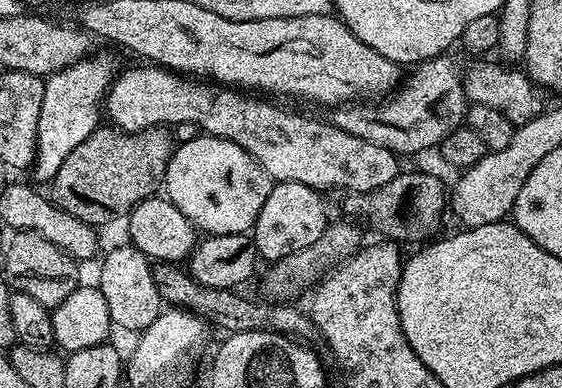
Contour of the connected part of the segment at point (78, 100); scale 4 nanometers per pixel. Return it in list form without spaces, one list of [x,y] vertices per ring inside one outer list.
[[[90,56],[45,78],[43,108],[39,108],[37,158],[31,167],[31,174],[39,181],[52,183],[63,160],[67,160],[67,156],[71,156],[71,152],[75,152],[75,148],[87,140],[87,136],[98,130],[100,122],[97,121],[103,118],[105,94],[114,77],[115,69],[111,59]]]

